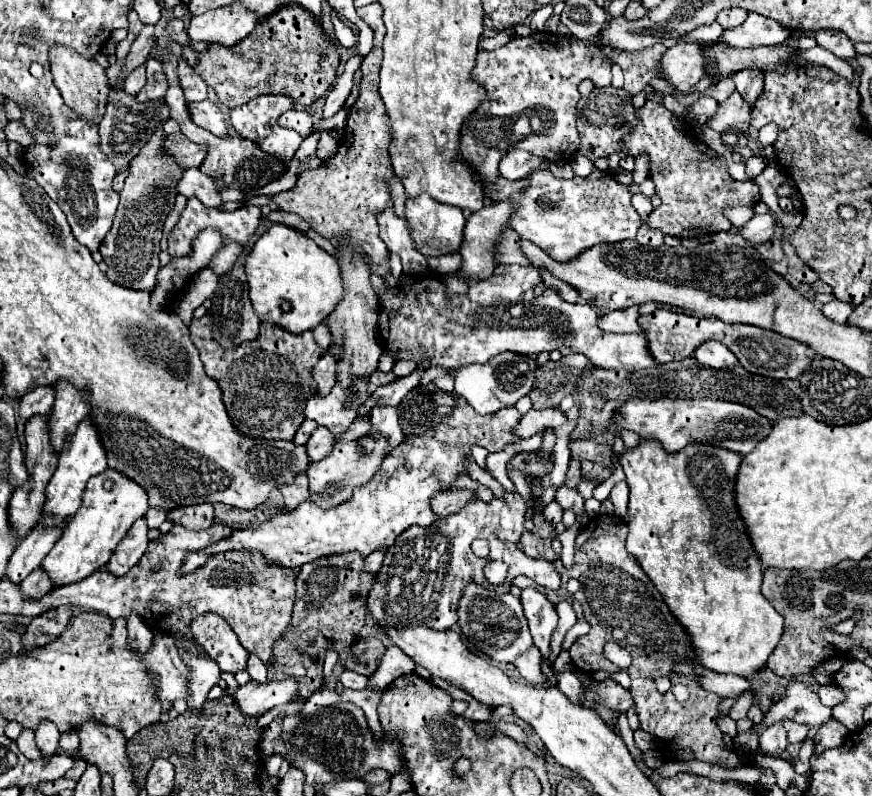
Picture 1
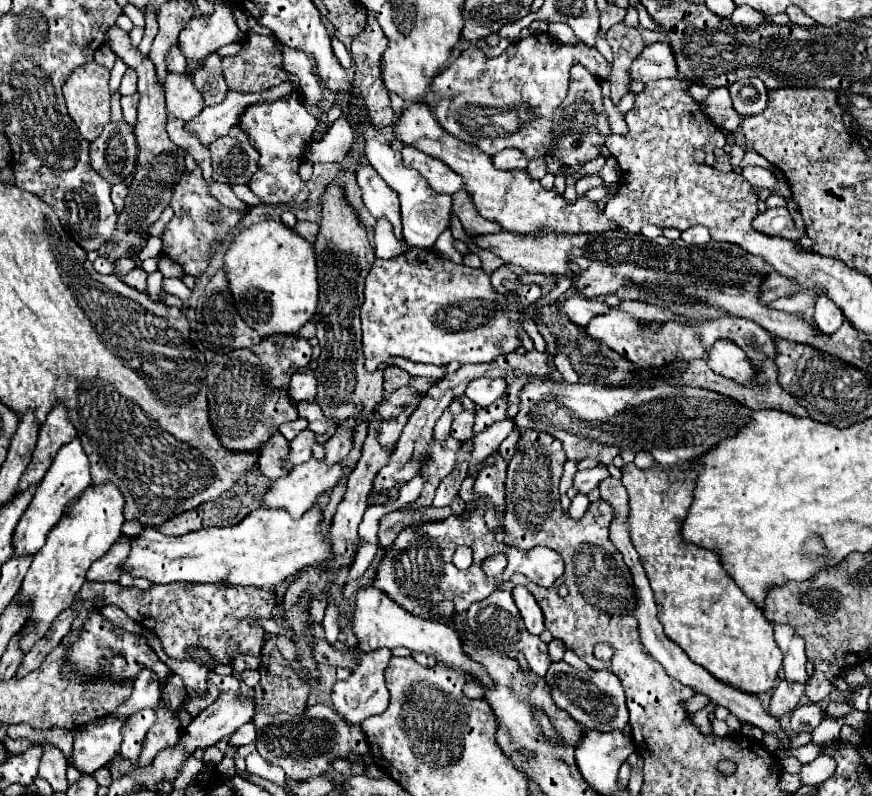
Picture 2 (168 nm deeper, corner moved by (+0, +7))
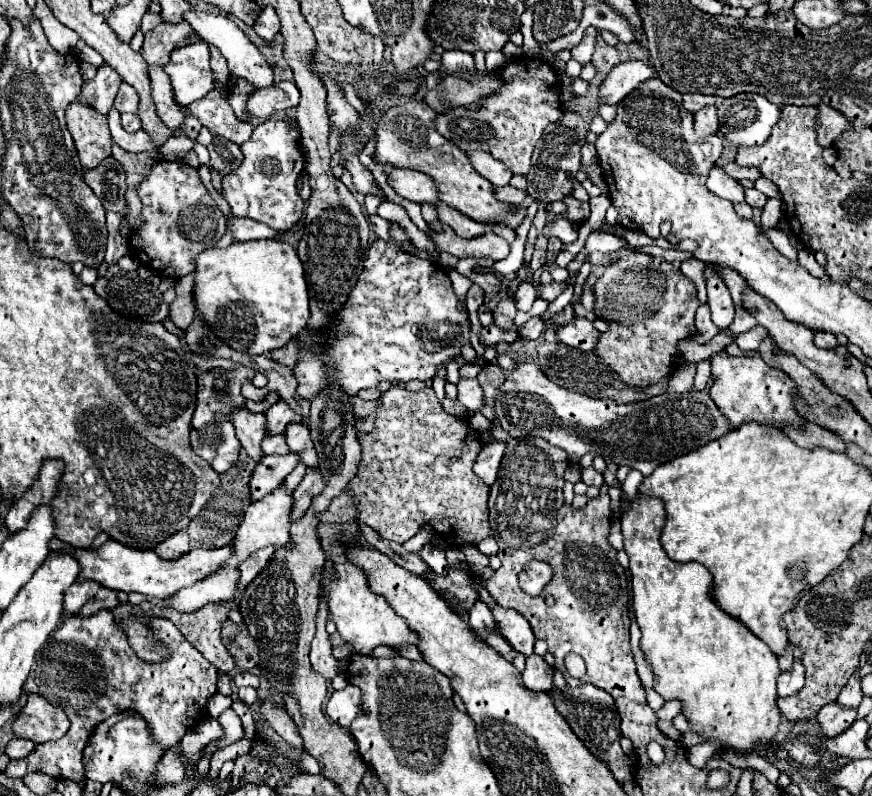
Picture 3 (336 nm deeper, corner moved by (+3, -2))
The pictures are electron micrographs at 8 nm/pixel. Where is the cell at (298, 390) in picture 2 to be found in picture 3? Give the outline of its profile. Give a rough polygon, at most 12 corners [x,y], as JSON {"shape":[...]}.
{"shape":[[284,400],[266,410],[266,436],[284,434],[290,422],[302,422]]}

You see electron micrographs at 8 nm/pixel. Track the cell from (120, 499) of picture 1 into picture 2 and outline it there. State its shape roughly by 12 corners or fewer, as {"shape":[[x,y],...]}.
{"shape":[[91,485],[49,531],[19,591],[23,653],[121,537],[123,493]]}

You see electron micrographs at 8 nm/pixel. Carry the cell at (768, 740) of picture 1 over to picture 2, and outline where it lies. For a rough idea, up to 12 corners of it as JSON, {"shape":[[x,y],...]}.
{"shape":[[781,681],[771,695],[771,717],[781,721],[797,707],[805,687]]}

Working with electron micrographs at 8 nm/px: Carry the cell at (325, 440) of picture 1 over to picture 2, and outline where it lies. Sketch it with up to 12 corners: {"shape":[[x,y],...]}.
{"shape":[[303,429],[289,443],[285,467],[309,461],[315,435]]}

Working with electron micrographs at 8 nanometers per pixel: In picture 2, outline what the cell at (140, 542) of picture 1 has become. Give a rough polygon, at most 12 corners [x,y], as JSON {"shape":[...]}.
{"shape":[[121,535],[87,571],[89,581],[117,581],[131,549]]}

